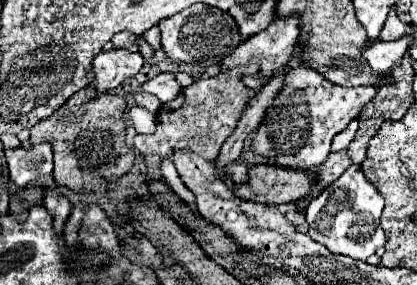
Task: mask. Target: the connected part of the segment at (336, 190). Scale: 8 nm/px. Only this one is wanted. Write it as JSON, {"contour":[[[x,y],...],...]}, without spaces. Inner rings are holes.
{"contour":[[[352,164],[338,180],[334,180],[322,194],[310,200],[306,208],[308,236],[324,244],[334,254],[344,254],[354,260],[366,260],[384,246],[386,236],[380,228],[380,214],[384,208],[384,198],[378,196],[372,182],[366,180],[360,166]]]}

